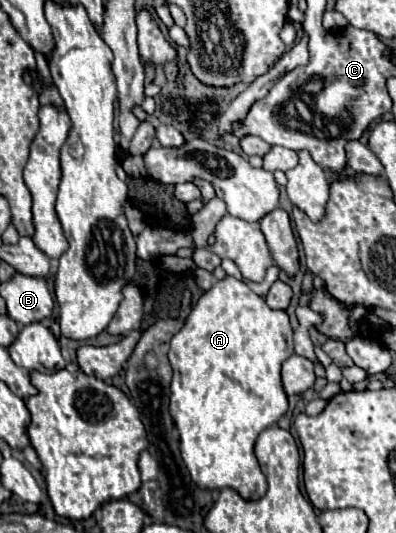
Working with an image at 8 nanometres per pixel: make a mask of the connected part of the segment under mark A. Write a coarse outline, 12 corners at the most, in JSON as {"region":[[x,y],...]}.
{"region":[[217,281],[171,339],[171,415],[203,489],[267,491],[285,311]]}

